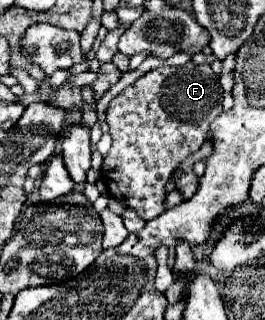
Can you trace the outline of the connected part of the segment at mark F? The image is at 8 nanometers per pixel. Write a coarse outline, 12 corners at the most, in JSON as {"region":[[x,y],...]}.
{"region":[[210,65],[152,69],[106,109],[112,197],[164,213],[222,113]]}

